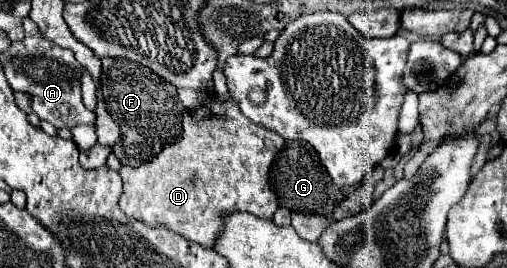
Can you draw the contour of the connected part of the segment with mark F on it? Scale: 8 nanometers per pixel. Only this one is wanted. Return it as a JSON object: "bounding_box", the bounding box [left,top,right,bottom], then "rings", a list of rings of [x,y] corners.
{"bounding_box":[102,57,184,167],"rings":[[[104,57],[102,87],[104,87],[102,93],[106,111],[116,121],[122,133],[120,145],[114,147],[114,155],[120,159],[120,163],[140,167],[142,163],[152,161],[164,149],[164,145],[180,137],[179,130],[184,109],[182,101],[176,95],[176,87],[160,79],[154,71],[128,59]]]}

